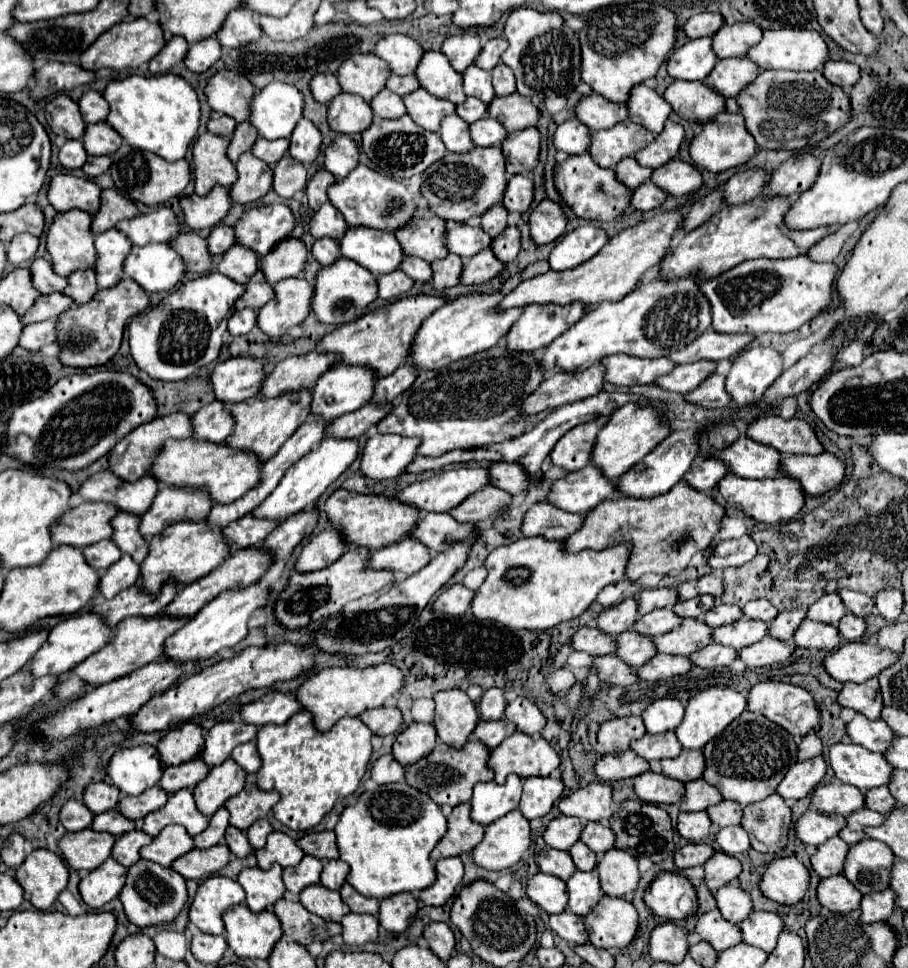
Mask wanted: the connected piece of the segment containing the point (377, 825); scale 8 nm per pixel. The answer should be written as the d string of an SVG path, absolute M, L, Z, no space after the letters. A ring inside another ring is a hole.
M395 782L387 786L379 786L377 794L361 794L353 806L345 806L341 818L335 826L339 858L349 864L347 882L363 896L383 900L391 894L387 890L403 890L403 892L419 892L435 882L435 868L429 862L429 854L439 838L447 830L447 820L441 814L439 806L419 790L411 788L405 782Z

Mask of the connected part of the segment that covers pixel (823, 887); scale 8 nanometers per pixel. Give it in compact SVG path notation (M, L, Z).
M835 874L819 882L817 898L821 906L833 912L851 912L859 908L861 892L843 874Z

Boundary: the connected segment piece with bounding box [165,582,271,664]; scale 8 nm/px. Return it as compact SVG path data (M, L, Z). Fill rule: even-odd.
M255 582L247 588L241 588L241 590L233 588L233 590L221 592L215 600L211 600L207 606L203 606L195 614L195 620L185 624L181 630L177 630L165 642L165 658L171 658L179 664L187 664L187 662L197 662L197 660L207 660L207 658L215 656L221 648L233 648L247 636L249 618L253 616L255 610L267 606L269 594L271 594L271 590L261 588L259 582Z

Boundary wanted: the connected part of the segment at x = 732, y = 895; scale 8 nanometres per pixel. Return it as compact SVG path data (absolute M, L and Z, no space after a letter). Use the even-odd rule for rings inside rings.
M733 884L721 886L713 896L721 916L733 924L743 922L751 912L751 898L739 886L733 886Z

